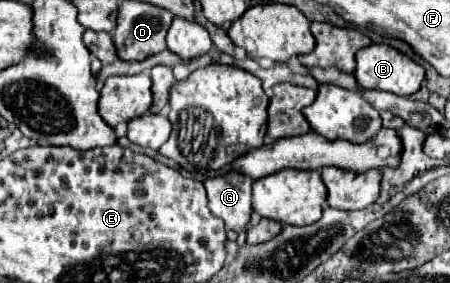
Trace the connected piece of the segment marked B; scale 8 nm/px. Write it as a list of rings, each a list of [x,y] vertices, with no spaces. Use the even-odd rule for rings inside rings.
[[[370,44],[362,50],[358,50],[354,76],[362,88],[384,90],[384,92],[392,92],[396,96],[412,96],[414,92],[420,90],[420,84],[424,80],[424,68],[420,64],[416,64],[412,58],[398,52],[396,48],[390,48],[386,44]]]

